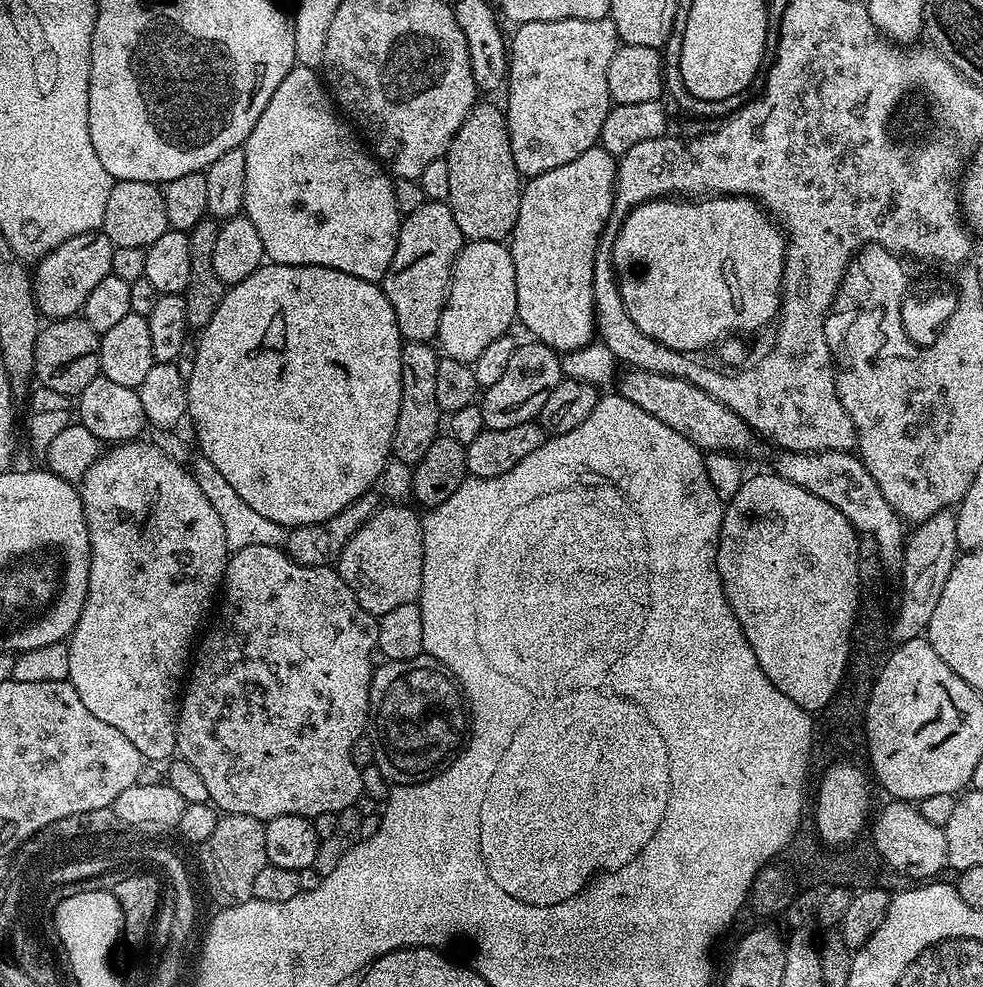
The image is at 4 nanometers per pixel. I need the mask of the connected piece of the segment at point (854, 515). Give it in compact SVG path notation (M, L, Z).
M785 452L775 453L770 464L771 471L777 476L785 476L790 482L802 486L802 490L810 490L810 494L818 494L822 502L830 502L834 510L842 510L846 518L853 524L857 533L872 536L877 543L878 558L885 573L899 573L904 564L904 545L906 543L906 524L886 502L882 490L878 490L878 482L870 478L870 470L861 462L859 455L852 452Z

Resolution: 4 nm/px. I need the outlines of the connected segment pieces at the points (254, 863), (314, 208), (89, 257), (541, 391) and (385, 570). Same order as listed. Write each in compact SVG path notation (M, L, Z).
M246 814L221 815L218 826L214 826L210 838L199 845L199 867L211 876L211 886L217 905L227 906L246 903L252 899L254 878L268 864L266 858L265 821L250 818Z
M301 64L278 82L262 118L254 122L254 130L242 146L246 154L243 215L254 222L264 255L271 263L322 266L354 274L354 278L383 281L398 246L402 213L394 198L393 177L351 127L338 111L321 73Z
M102 230L66 238L66 242L41 256L31 273L36 311L49 321L77 315L83 309L86 298L90 298L90 290L94 290L102 278L112 275L113 258L114 245Z
M539 342L521 343L514 350L502 378L494 386L483 389L478 403L482 410L485 428L506 430L509 426L518 426L527 420L535 421L540 415L550 390L558 386L562 379L562 360L554 349Z
M387 504L377 508L354 538L346 542L338 561L340 577L354 590L354 598L358 598L362 610L377 618L394 610L394 606L417 603L422 590L424 525L421 517L400 504Z

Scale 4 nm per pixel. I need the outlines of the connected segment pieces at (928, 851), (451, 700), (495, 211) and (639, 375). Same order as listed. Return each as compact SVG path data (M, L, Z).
M893 799L876 816L876 825L872 828L871 843L876 855L887 867L898 870L904 876L911 876L913 881L924 882L929 878L939 877L940 871L948 863L944 829L926 822L919 807L911 803Z
M421 654L409 660L389 660L381 665L373 671L368 703L372 752L376 755L373 756L374 763L393 785L429 780L457 755L458 749L465 743L470 728L470 708L464 689L450 669L433 656Z
M477 102L462 122L462 126L453 134L446 159L450 166L450 194L446 202L454 214L454 222L458 222L458 230L465 241L507 241L518 222L522 177L520 171L514 166L514 154L510 150L508 117L505 109L501 105L499 108L496 104Z
M628 368L618 376L618 395L626 398L626 402L634 402L634 406L646 410L658 422L670 426L670 430L682 434L682 438L690 438L694 446L708 454L741 454L754 441L752 427L734 410L722 406L706 390L686 382L682 378L663 376L647 372L641 368Z

